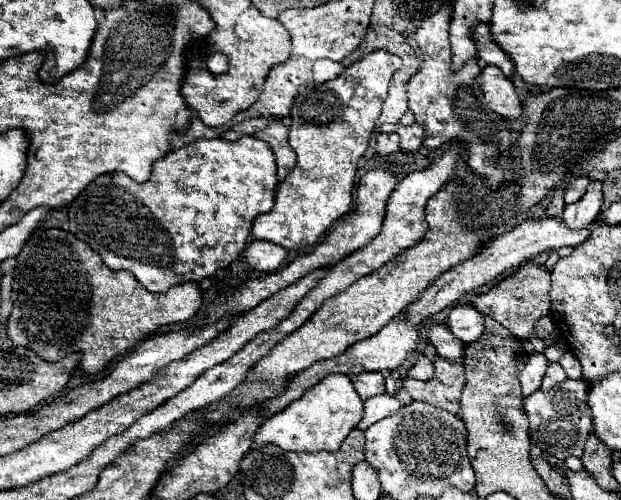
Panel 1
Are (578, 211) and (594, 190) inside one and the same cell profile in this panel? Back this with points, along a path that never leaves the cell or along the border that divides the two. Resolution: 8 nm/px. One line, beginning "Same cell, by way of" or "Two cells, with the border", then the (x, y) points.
Same cell, by way of (587, 203)

